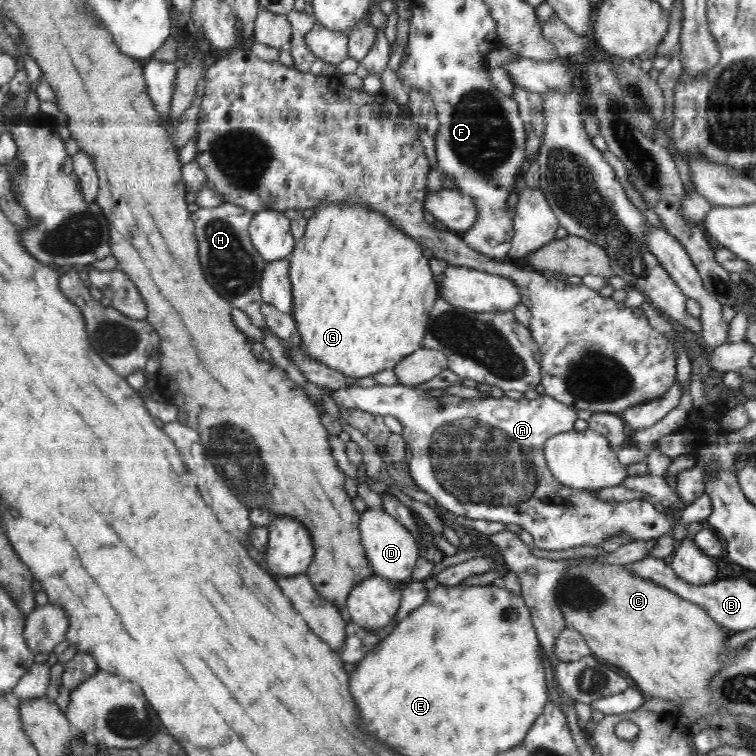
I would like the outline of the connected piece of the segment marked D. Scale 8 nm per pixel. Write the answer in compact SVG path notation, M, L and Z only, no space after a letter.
M369 507L360 516L359 531L364 552L374 576L382 576L391 582L399 582L411 576L412 569L419 558L419 548L412 533L385 510L372 510Z

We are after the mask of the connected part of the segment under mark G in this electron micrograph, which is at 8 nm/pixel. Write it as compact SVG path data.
M320 203L315 206L314 214L307 219L306 230L288 256L290 263L289 279L292 283L292 298L294 310L292 316L296 330L300 334L302 350L315 358L316 361L338 370L353 378L372 376L381 370L393 370L403 358L423 347L422 341L426 332L430 311L439 296L439 289L434 282L434 275L430 271L429 259L422 253L422 246L410 235L394 227L392 220L380 211L372 210L364 205L342 205L342 203Z

